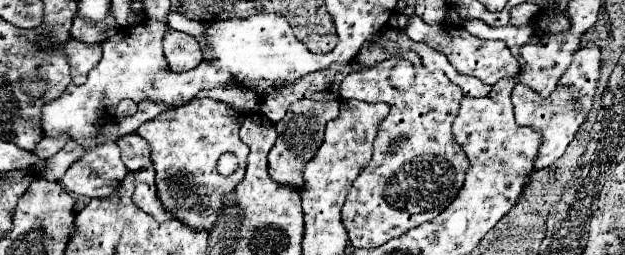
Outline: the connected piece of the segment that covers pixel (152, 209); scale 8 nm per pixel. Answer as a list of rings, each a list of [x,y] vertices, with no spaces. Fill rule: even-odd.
[[[145,167],[133,173],[135,175],[135,193],[133,203],[139,205],[143,211],[151,213],[157,221],[169,221],[169,213],[161,209],[161,203],[157,201],[157,191],[153,185],[153,167]]]

